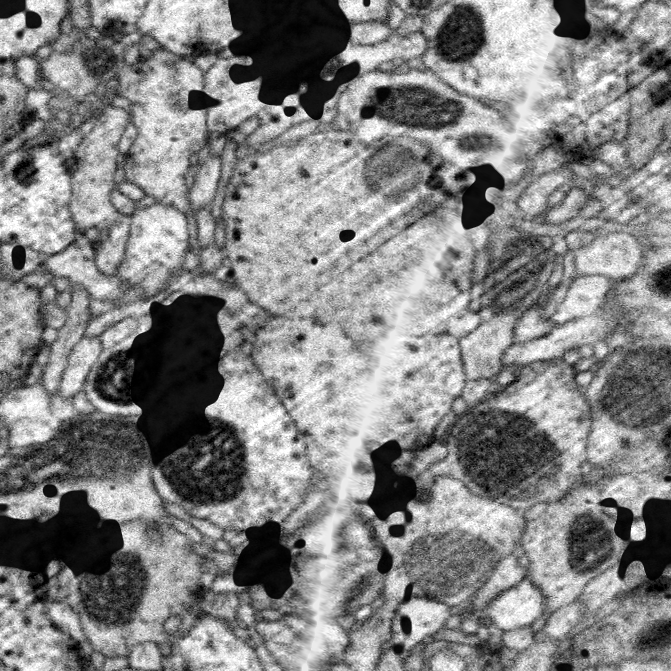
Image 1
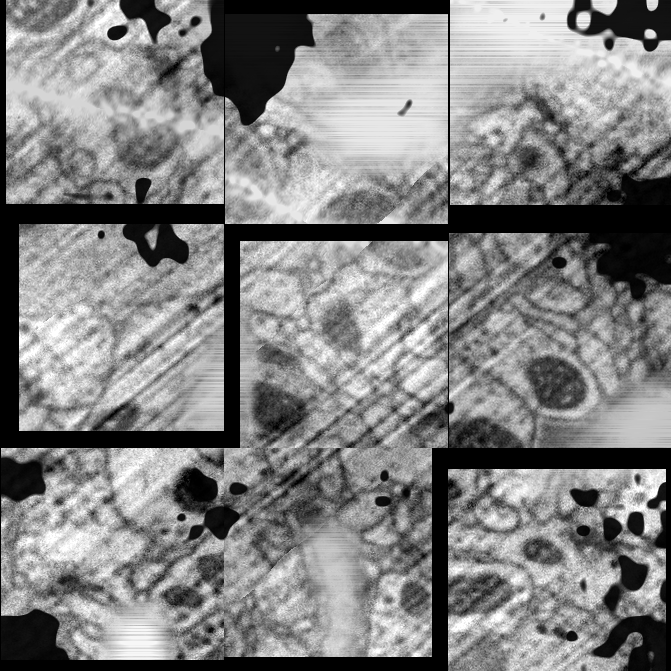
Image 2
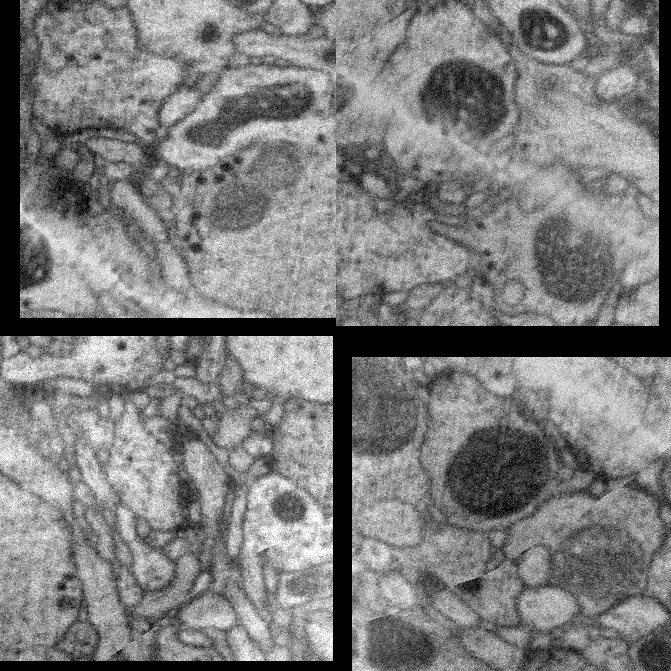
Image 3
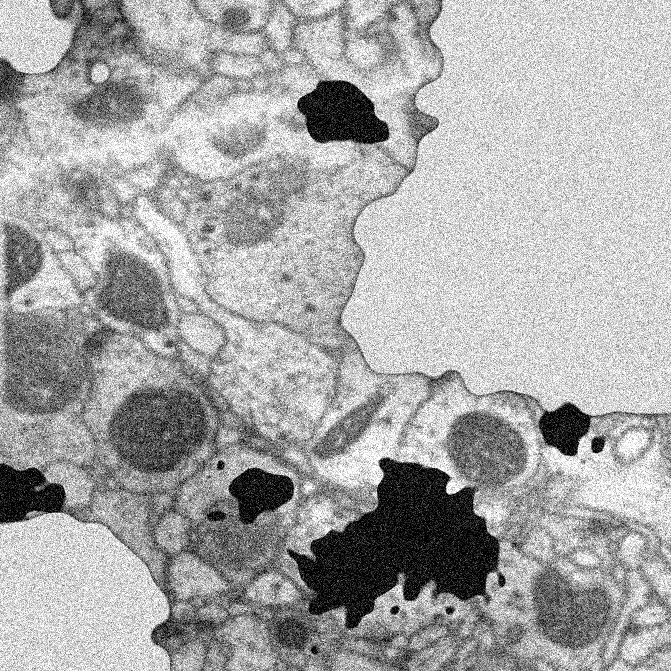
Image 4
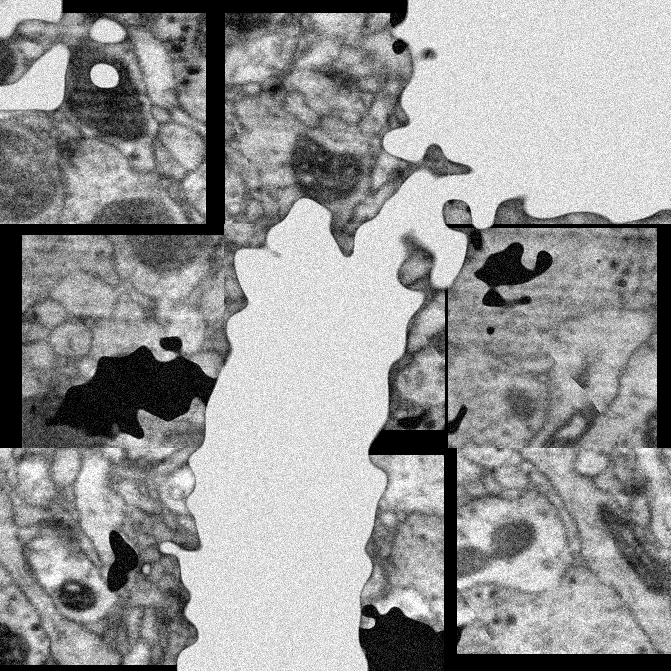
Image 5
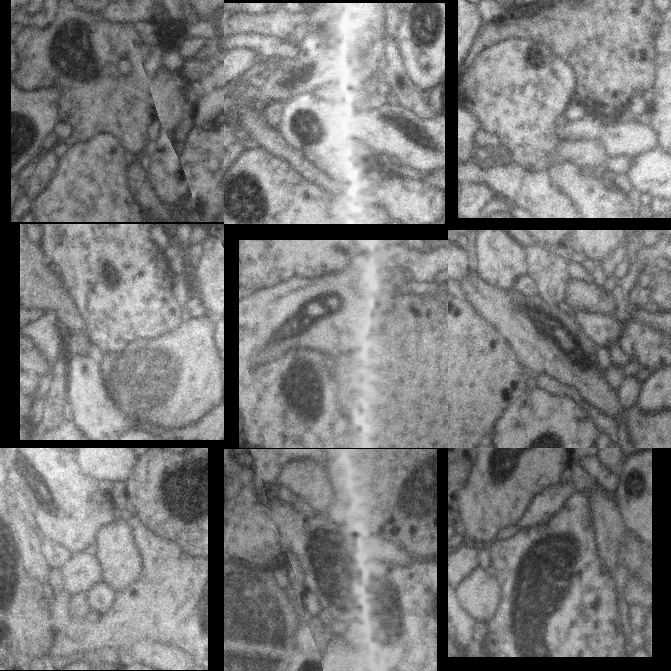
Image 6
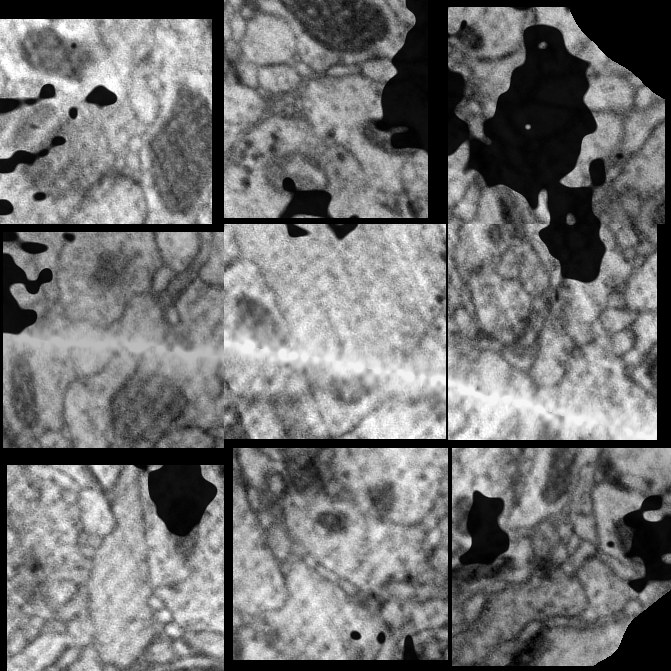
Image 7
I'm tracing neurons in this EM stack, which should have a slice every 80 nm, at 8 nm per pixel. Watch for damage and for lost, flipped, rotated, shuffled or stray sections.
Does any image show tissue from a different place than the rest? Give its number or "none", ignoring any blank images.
none

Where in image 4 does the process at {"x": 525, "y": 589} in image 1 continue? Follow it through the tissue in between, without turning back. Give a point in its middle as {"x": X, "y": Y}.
{"x": 190, "y": 575}

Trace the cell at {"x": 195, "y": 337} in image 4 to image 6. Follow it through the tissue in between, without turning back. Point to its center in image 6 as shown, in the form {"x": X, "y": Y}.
{"x": 307, "y": 476}

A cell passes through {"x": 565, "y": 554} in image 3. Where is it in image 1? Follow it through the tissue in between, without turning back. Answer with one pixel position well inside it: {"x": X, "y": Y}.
{"x": 439, "y": 542}

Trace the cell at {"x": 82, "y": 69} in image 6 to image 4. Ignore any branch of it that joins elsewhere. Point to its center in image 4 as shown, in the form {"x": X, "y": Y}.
{"x": 566, "y": 613}

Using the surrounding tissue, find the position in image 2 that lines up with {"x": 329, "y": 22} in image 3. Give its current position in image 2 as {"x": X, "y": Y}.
{"x": 529, "y": 516}

